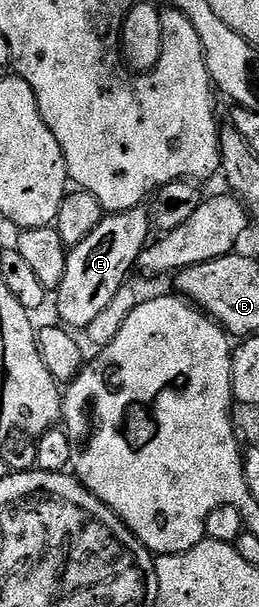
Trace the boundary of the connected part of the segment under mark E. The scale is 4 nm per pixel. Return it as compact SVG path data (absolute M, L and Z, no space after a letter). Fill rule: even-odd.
M145 207L105 215L82 242L69 249L66 271L54 292L57 319L71 329L87 329L112 301L119 288L125 285L126 276L130 268L137 265L140 254L149 243L150 234L151 215Z

